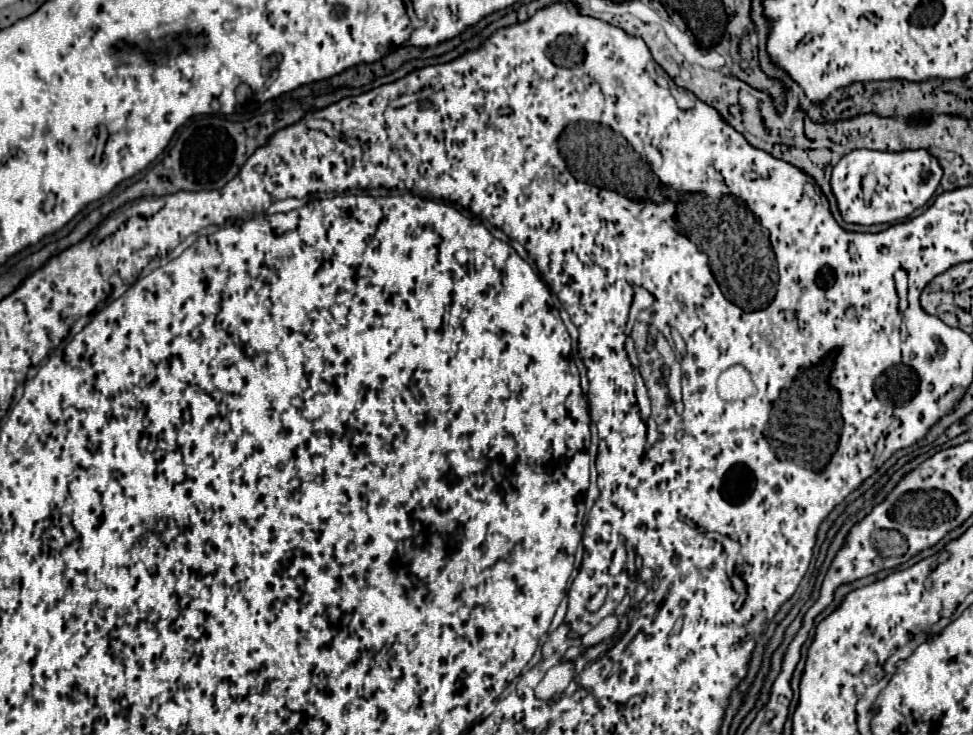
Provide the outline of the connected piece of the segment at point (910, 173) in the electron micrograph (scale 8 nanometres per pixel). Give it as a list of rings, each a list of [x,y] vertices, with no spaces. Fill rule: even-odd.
[[[852,150],[832,170],[830,186],[838,202],[838,210],[848,224],[892,224],[922,208],[938,188],[942,168],[926,150],[906,152],[874,152]]]

